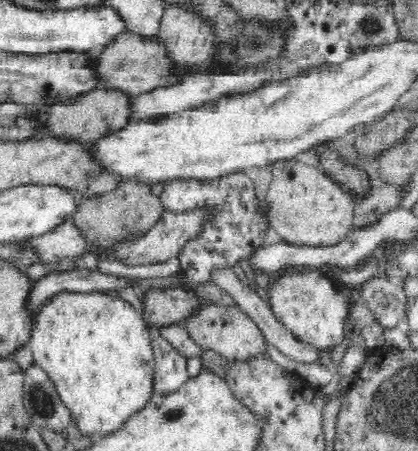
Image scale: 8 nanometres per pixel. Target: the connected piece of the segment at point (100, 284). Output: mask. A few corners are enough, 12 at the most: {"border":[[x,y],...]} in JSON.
{"border":[[83,267],[34,283],[29,309],[66,293],[114,293],[130,280]]}

